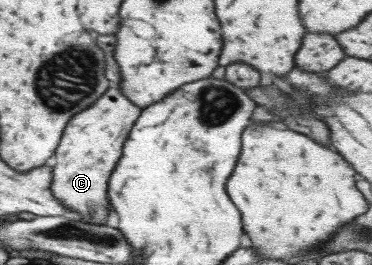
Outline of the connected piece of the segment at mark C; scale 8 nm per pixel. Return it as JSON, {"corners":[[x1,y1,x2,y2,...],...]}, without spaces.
{"corners":[[117,82,110,83,109,89,89,107,69,118,50,160,55,199,75,211,80,222,99,225,105,223,111,209,105,195,107,179,122,155,124,141,141,110,122,94]]}

